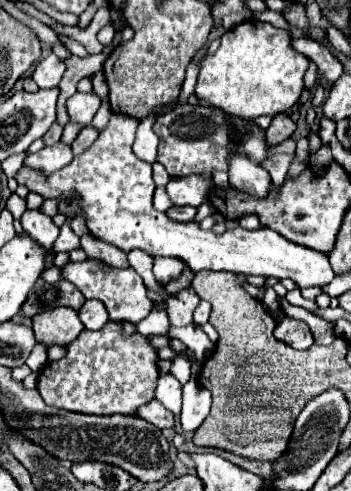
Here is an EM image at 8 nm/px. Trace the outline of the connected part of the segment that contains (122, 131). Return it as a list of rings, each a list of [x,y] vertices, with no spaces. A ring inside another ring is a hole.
[[[112,114],[108,128],[100,132],[98,140],[80,156],[74,156],[68,166],[52,174],[22,166],[16,174],[16,182],[24,184],[30,192],[40,194],[44,200],[56,198],[60,214],[70,218],[84,216],[88,232],[94,238],[106,240],[126,254],[138,248],[150,256],[180,258],[194,272],[224,270],[244,276],[274,276],[278,280],[290,278],[298,284],[298,288],[324,286],[332,282],[334,272],[326,254],[292,244],[270,228],[246,230],[236,226],[224,234],[214,234],[212,230],[202,230],[198,222],[176,222],[168,218],[166,212],[158,212],[152,206],[156,188],[152,180],[152,166],[136,158],[132,152],[136,128],[136,118]]]

